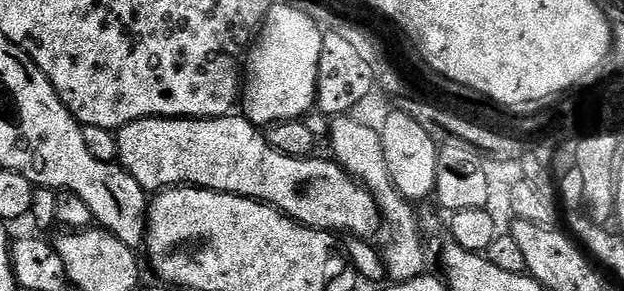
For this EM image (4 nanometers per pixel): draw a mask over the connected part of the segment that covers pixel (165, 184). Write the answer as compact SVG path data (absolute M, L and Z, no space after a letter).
M233 113L223 115L220 119L139 119L133 123L128 123L115 132L117 153L116 157L121 167L125 171L131 173L134 181L138 181L138 185L143 187L145 192L159 193L170 187L178 187L181 185L191 185L194 187L205 187L208 191L221 191L227 195L241 195L247 199L259 199L261 203L268 203L275 207L277 211L283 211L288 218L294 222L302 224L303 227L314 227L322 231L330 231L333 233L341 233L340 231L349 231L349 236L357 239L371 240L372 235L379 236L382 231L382 216L380 207L374 201L374 197L364 187L360 186L352 176L344 172L340 168L340 164L335 161L329 161L327 158L316 159L317 157L305 157L295 159L286 153L278 153L278 149L271 147L264 139L264 131L257 127L256 124L244 118L243 114Z

